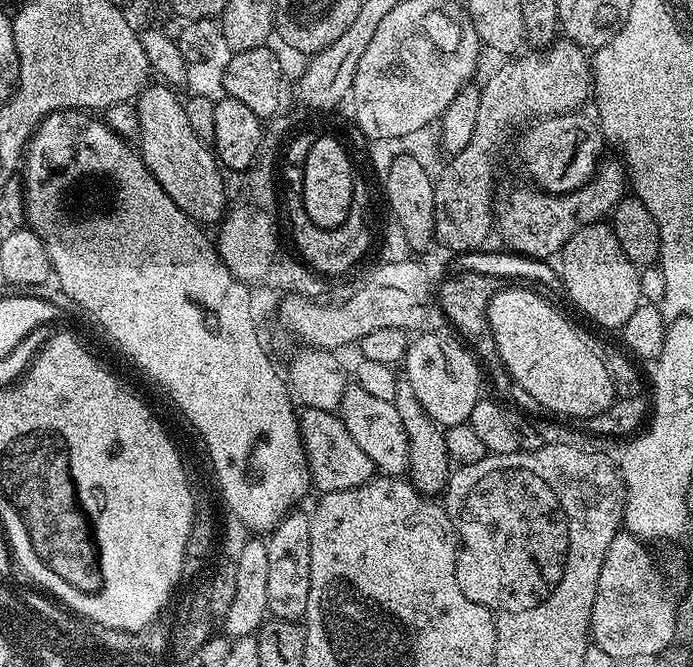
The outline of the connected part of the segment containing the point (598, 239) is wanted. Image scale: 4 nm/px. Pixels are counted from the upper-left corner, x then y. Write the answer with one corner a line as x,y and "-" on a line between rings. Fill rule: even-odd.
607,223
587,224
575,232
558,253
558,271
563,280
563,291
600,328
619,330
634,314
640,299
640,274
636,265
622,254
618,238

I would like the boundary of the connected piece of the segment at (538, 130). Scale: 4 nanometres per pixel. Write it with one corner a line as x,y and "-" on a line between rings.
575,111
566,112
562,116
540,118
523,133
525,136
520,140
520,160
525,170
532,175
531,183
535,187
553,194
567,194
588,183
596,175
605,155
604,133
591,115
580,115
579,111

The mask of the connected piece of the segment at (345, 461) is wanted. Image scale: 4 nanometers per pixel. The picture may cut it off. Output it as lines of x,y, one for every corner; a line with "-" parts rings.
304,408
298,419
300,440
304,444
304,453
308,459
310,484
313,489
317,488
317,493
357,488
377,475
378,469
374,462
370,462
370,458
366,458
366,453
362,451
362,446
358,446
354,438
350,438
350,430
346,430
336,412

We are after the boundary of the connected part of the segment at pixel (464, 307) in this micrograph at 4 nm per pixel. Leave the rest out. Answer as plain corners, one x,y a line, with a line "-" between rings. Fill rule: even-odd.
457,271
455,275
446,279
438,294
440,306
449,322
458,332
457,337
470,347
474,356
483,364
487,379
495,390
499,399
508,398
514,393
514,381
508,368
500,360
496,339
489,326
489,304
502,288
501,279
491,275
478,274
470,271

